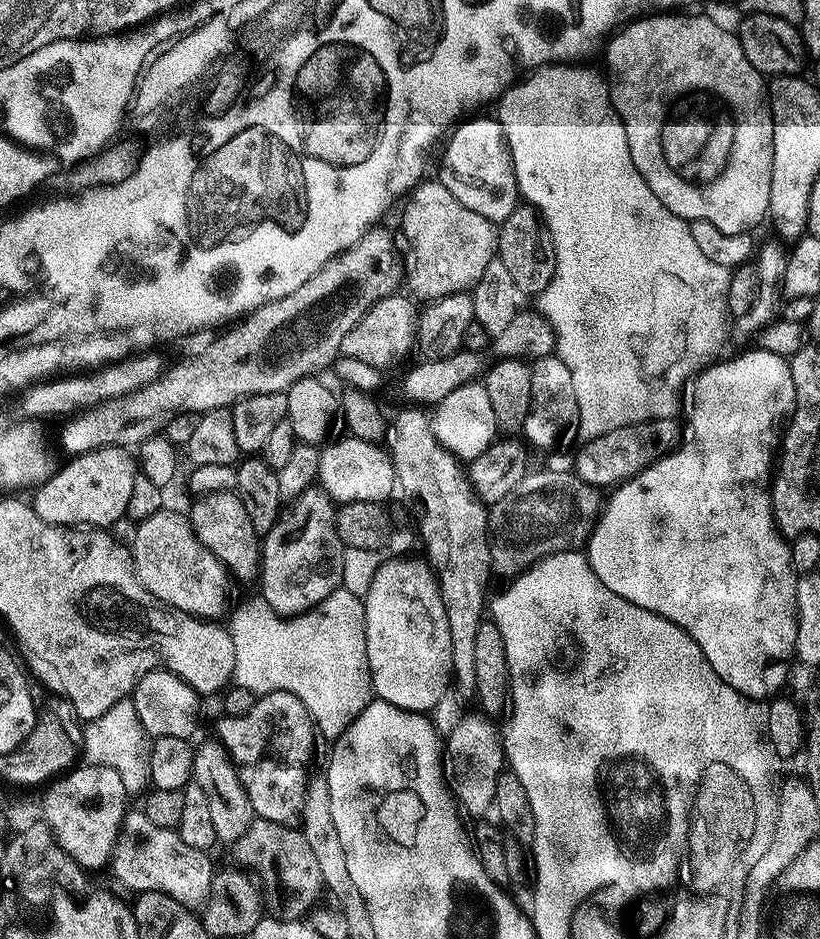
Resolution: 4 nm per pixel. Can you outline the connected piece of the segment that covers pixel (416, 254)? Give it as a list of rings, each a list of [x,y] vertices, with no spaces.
[[[436,178],[417,184],[403,204],[404,217],[400,220],[400,228],[404,231],[405,242],[412,247],[402,258],[403,283],[406,288],[408,284],[407,291],[417,301],[423,302],[435,302],[459,292],[471,293],[486,266],[497,259],[497,225],[462,206],[462,202],[458,202],[458,198],[454,198],[454,194],[450,194],[450,190],[446,190],[446,186]]]

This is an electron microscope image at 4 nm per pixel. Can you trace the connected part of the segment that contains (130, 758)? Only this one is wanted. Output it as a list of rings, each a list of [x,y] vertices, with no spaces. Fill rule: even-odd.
[[[129,698],[119,700],[102,718],[87,721],[83,725],[84,742],[82,756],[87,763],[106,766],[110,770],[118,770],[130,796],[141,795],[150,784],[150,738],[138,718],[138,710],[134,710],[134,702]]]

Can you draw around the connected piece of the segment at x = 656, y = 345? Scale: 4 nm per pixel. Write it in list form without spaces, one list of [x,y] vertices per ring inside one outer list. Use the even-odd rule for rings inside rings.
[[[571,63],[566,64],[549,64],[545,67],[535,69],[531,73],[529,80],[521,79],[519,82],[512,85],[498,101],[500,109],[494,112],[495,119],[500,121],[504,136],[508,139],[508,149],[512,152],[512,161],[514,162],[514,174],[516,175],[516,184],[520,188],[520,196],[527,203],[539,212],[540,217],[544,219],[544,224],[550,230],[552,241],[554,242],[554,250],[556,251],[556,269],[550,278],[550,282],[538,294],[538,311],[544,317],[544,321],[552,328],[553,335],[556,336],[555,355],[558,357],[559,363],[566,366],[566,370],[570,370],[570,378],[574,382],[574,398],[578,398],[578,410],[580,411],[580,422],[578,425],[578,436],[581,436],[581,441],[589,441],[598,438],[600,435],[606,434],[615,427],[626,426],[627,424],[636,424],[647,421],[649,418],[655,417],[671,417],[673,415],[672,408],[679,409],[682,404],[682,386],[687,385],[688,381],[696,375],[697,372],[703,372],[706,367],[706,362],[713,359],[712,352],[716,352],[720,348],[720,336],[727,337],[730,332],[730,313],[728,311],[728,287],[730,286],[731,271],[726,266],[721,264],[712,264],[710,258],[706,258],[702,254],[702,250],[698,250],[694,246],[694,234],[688,232],[688,224],[681,221],[679,216],[674,216],[670,210],[666,210],[662,206],[662,202],[658,202],[658,198],[654,194],[654,190],[650,190],[650,186],[646,186],[646,178],[642,178],[642,174],[638,174],[638,170],[634,166],[634,158],[630,158],[630,146],[626,142],[626,130],[622,126],[622,122],[618,118],[618,114],[612,109],[612,100],[608,97],[608,85],[605,77],[600,76],[592,68],[580,68],[584,66],[573,66]]]

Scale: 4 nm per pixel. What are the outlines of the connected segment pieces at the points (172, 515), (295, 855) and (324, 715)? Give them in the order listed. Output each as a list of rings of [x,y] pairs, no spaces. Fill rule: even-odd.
[[[168,511],[150,514],[150,518],[135,525],[136,533],[132,536],[130,551],[136,577],[163,604],[189,612],[197,618],[215,621],[224,611],[229,611],[230,573],[220,559],[202,546],[194,534],[191,519],[185,513],[183,516],[180,512]]]
[[[253,819],[250,830],[246,830],[246,834],[242,834],[242,838],[231,845],[230,852],[241,864],[237,865],[258,881],[262,904],[269,917],[277,920],[300,920],[317,907],[319,900],[316,899],[320,892],[322,896],[325,891],[322,870],[314,853],[310,851],[310,842],[306,842],[299,827]]]
[[[343,586],[334,589],[318,606],[300,616],[287,618],[278,615],[264,600],[263,596],[253,595],[253,600],[240,604],[231,613],[232,621],[226,627],[232,634],[234,642],[234,674],[235,687],[244,687],[255,694],[265,692],[289,692],[298,698],[310,710],[313,725],[321,737],[328,742],[335,742],[366,710],[372,699],[372,672],[368,669],[366,658],[366,630],[364,629],[364,602],[361,597],[350,594]]]

